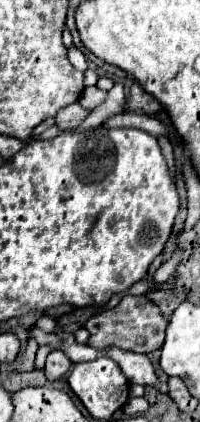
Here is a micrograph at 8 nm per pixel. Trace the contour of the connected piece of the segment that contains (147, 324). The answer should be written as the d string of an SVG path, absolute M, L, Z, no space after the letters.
M126 295L114 309L92 315L84 323L84 327L90 331L88 345L94 349L106 349L106 347L114 345L120 349L136 351L136 353L150 353L150 351L162 347L166 321L164 321L160 309L154 303L150 303L144 295L140 295L140 297Z

